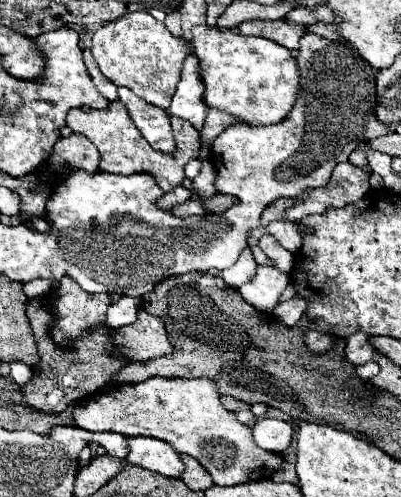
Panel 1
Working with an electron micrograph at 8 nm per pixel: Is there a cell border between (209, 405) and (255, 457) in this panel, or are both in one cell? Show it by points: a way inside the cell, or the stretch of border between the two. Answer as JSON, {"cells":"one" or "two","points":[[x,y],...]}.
{"cells":"one","points":[[229,433]]}

